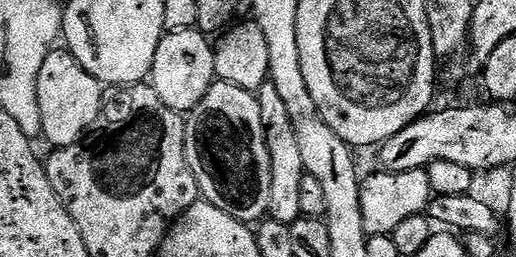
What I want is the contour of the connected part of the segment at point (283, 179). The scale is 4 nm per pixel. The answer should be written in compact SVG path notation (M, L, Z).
M270 82L260 86L255 92L258 101L258 109L262 109L262 125L266 137L266 149L270 153L270 205L268 206L267 218L276 222L291 225L294 221L302 218L301 191L302 177L306 174L302 165L302 152L294 134L294 125L282 102L278 89Z

